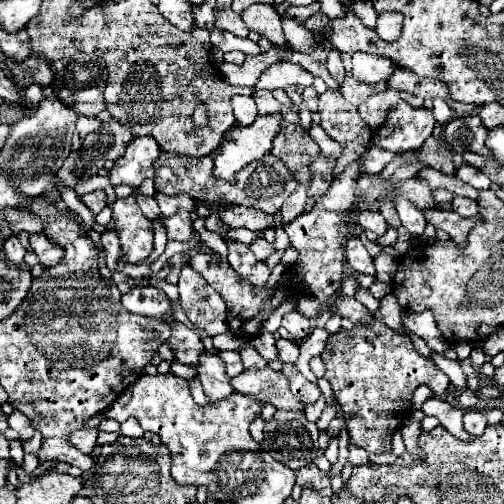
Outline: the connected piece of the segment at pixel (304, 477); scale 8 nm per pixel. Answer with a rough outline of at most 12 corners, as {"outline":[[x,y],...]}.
{"outline":[[316,465],[296,471],[296,485],[332,497],[330,479]]}

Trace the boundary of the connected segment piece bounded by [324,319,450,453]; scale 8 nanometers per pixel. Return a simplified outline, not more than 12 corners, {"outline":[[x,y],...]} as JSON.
{"outline":[[382,319],[340,329],[326,379],[350,443],[380,453],[418,385],[450,379]]}

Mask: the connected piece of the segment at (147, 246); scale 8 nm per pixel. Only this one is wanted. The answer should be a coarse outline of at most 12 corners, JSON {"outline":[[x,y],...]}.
{"outline":[[134,197],[112,205],[120,259],[138,265],[152,253],[152,221]]}

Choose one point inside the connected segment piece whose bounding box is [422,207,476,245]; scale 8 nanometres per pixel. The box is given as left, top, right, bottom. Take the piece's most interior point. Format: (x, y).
(457, 227)

